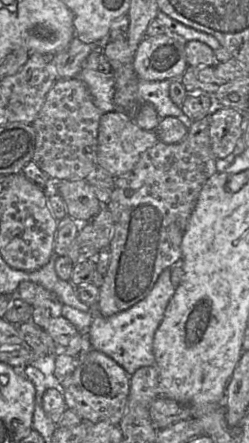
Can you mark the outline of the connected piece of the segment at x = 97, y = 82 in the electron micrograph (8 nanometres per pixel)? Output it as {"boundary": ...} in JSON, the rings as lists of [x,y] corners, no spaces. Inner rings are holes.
{"boundary":[[[107,39],[103,43],[97,44],[92,52],[85,59],[80,73],[76,76],[81,79],[88,87],[92,96],[93,102],[101,113],[111,112],[116,109],[114,104],[114,75],[111,71],[107,75],[98,71],[98,58],[102,54],[103,47],[106,44]]]}

